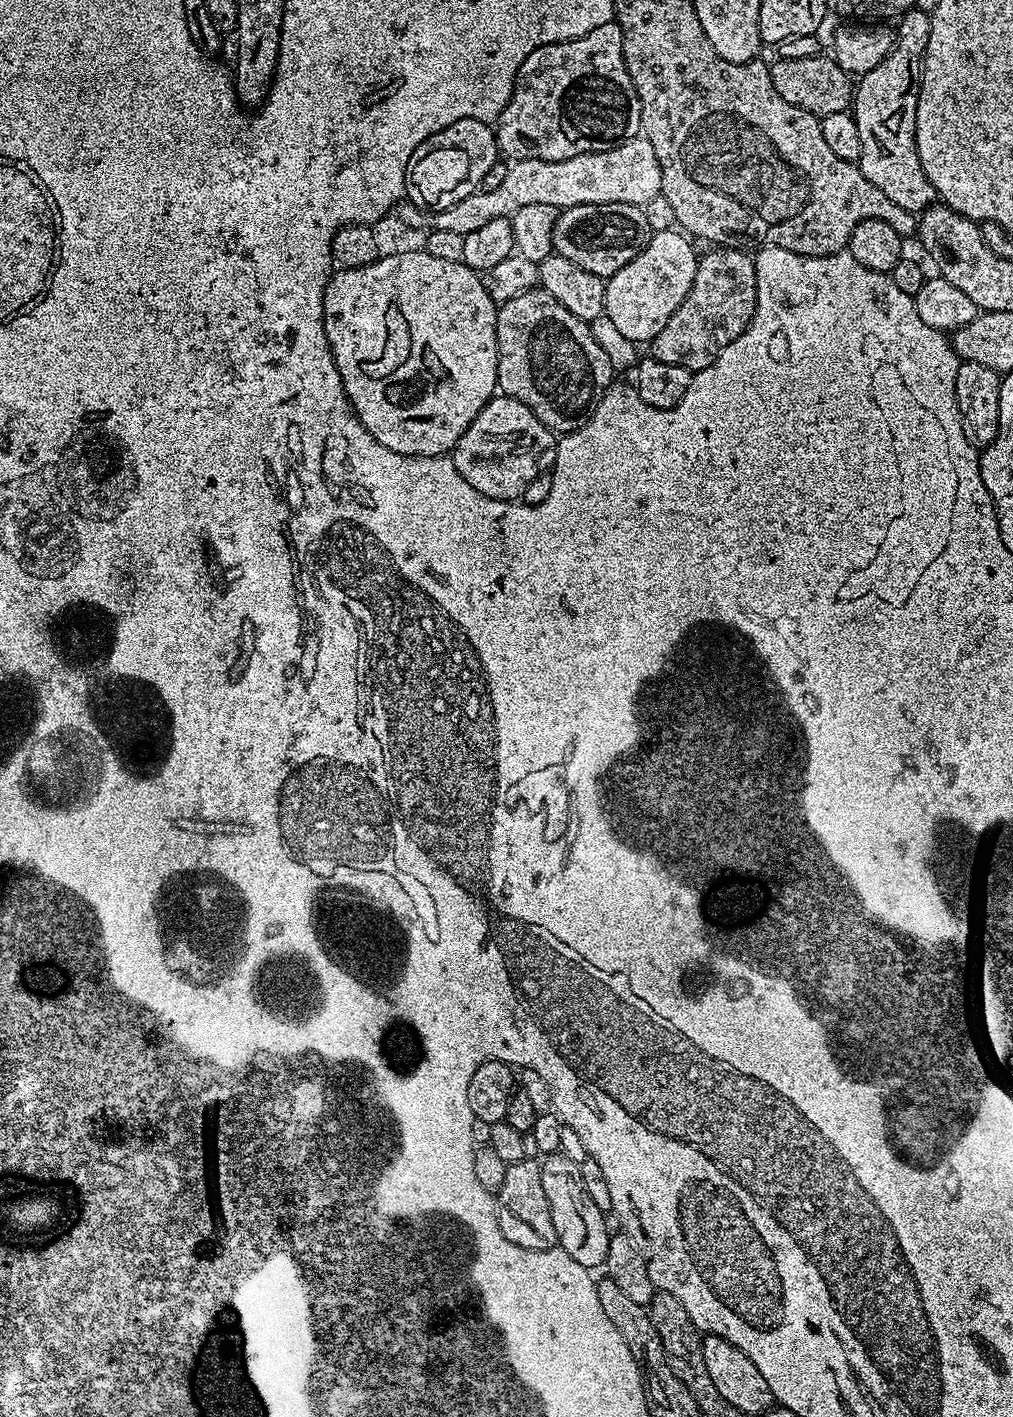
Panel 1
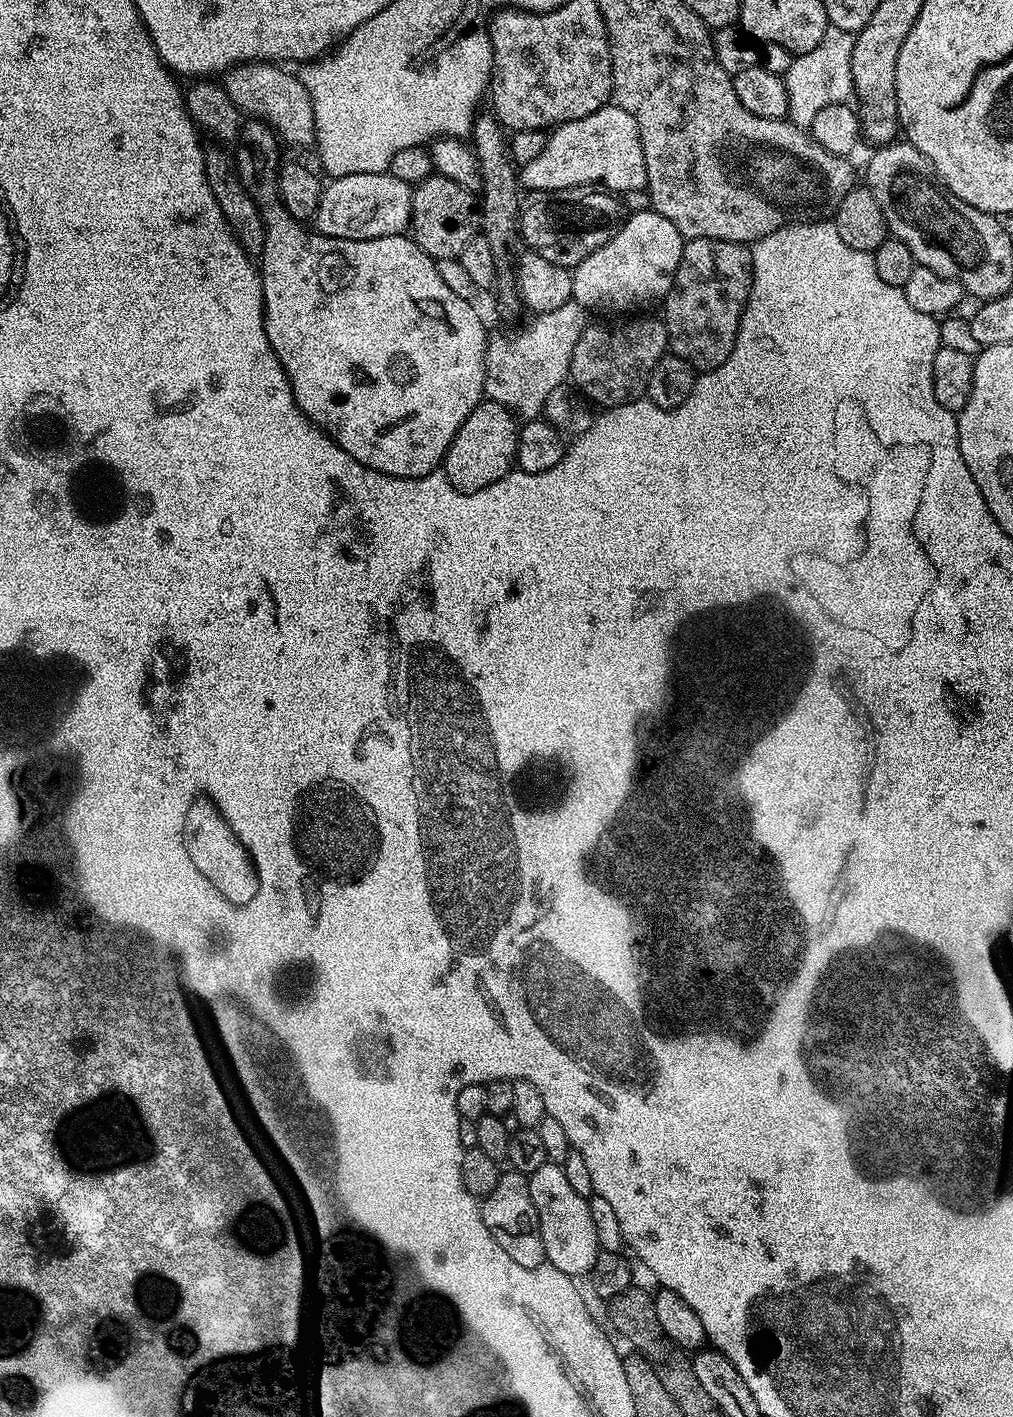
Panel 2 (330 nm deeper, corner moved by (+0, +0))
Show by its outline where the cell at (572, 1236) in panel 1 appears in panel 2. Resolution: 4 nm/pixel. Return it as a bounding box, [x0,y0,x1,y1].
[528,1162,602,1278]

